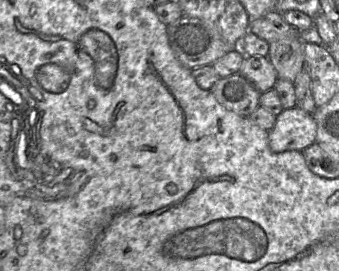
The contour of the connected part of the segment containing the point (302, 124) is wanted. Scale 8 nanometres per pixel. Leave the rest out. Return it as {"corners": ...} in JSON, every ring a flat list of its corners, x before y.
{"corners":[[299,107,284,109,269,131,269,147,275,153,303,151,316,142,317,124,310,114]]}

